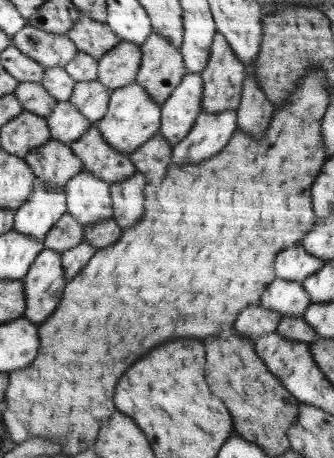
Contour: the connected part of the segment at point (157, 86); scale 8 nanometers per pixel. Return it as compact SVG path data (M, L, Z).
M154 31L141 46L141 51L142 64L136 81L161 106L186 76L185 61L175 44Z

